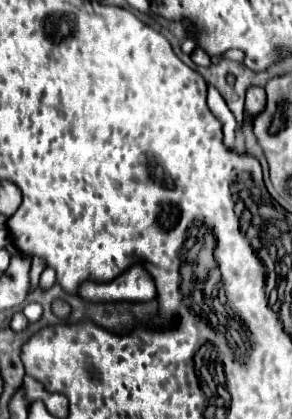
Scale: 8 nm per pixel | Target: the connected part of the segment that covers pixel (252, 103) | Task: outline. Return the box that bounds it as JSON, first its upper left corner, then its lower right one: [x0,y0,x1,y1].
[246,87,266,117]

